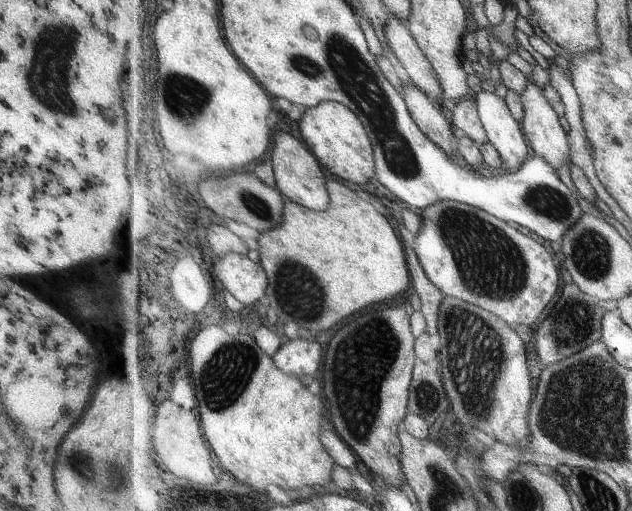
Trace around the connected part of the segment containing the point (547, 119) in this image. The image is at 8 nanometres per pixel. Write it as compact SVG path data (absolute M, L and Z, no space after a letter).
M528 80L525 91L522 92L522 101L525 109L525 116L522 120L522 128L525 136L531 143L532 154L541 155L551 166L561 168L567 158L572 162L572 147L568 141L568 132L561 126L561 116L553 108L552 103L545 96L544 88L539 88L535 82Z

